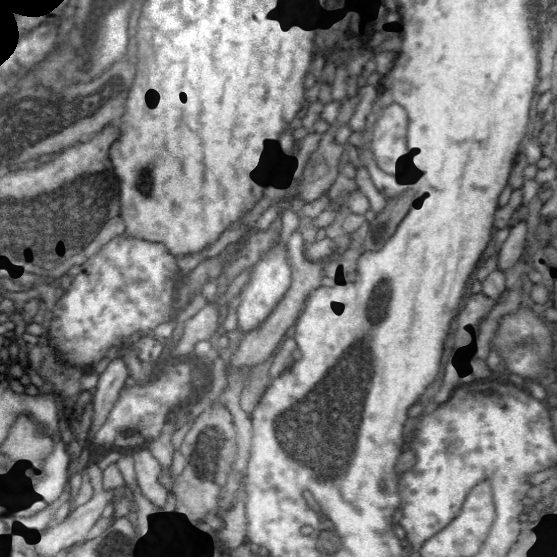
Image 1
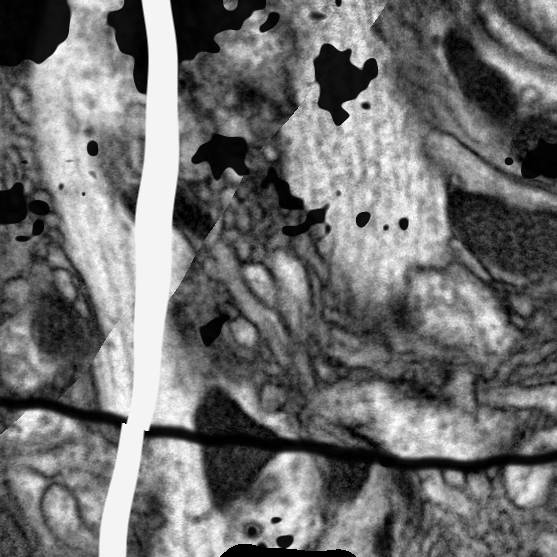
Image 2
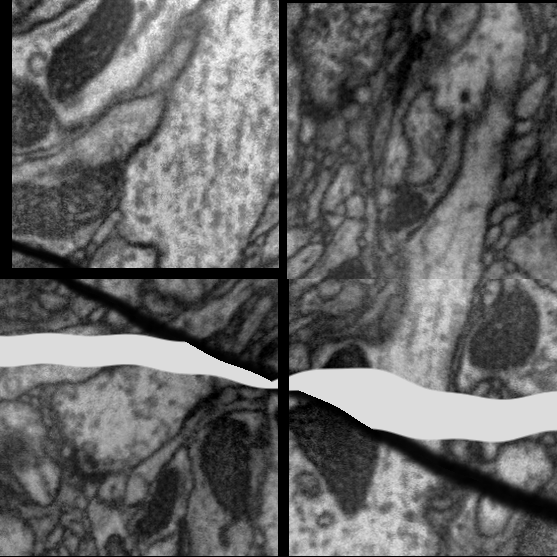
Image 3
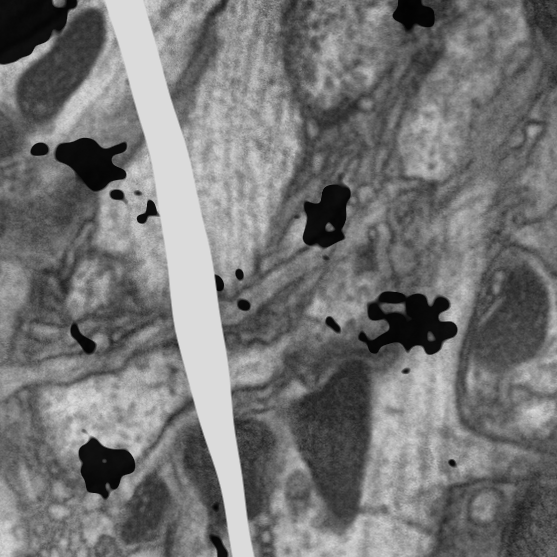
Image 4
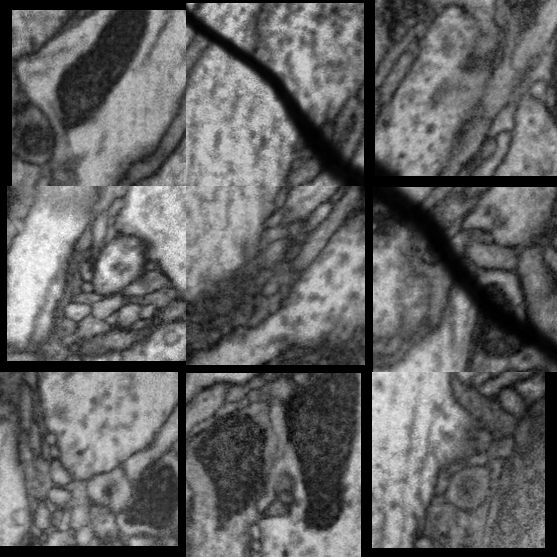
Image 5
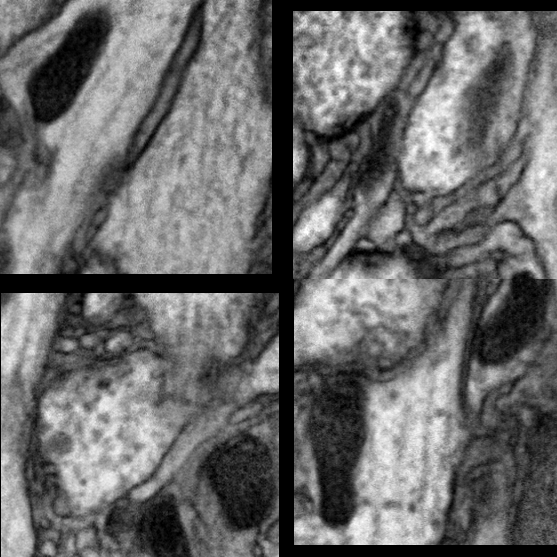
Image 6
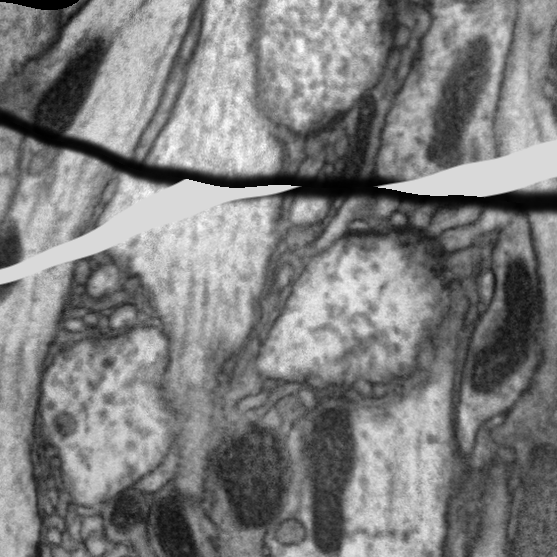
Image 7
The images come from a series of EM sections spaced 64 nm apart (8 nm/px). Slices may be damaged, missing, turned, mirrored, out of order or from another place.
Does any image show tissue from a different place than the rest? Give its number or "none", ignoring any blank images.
none

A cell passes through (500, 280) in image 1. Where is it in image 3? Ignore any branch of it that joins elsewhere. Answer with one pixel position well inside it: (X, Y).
(493, 290)

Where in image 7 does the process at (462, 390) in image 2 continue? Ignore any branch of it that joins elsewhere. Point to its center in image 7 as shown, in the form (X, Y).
(126, 317)

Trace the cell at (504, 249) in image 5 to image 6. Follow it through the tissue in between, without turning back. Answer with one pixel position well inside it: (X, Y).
(508, 238)

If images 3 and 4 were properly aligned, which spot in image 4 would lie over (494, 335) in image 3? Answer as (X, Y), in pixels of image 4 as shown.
(502, 327)

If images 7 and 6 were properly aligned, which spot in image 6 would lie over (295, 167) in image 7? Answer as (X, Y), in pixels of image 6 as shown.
(320, 167)

